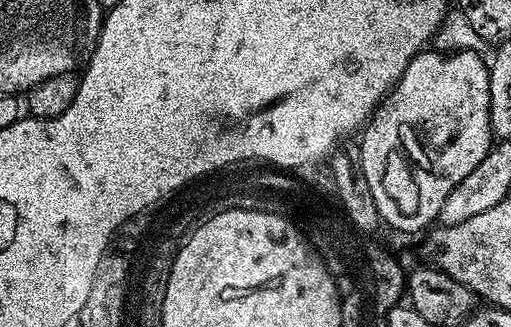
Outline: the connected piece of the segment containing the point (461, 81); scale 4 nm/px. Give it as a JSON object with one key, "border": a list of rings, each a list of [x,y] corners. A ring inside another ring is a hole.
{"border":[[[439,51],[419,53],[417,57],[412,58],[412,61],[406,67],[406,71],[400,77],[400,82],[394,86],[392,92],[388,94],[386,100],[376,110],[374,120],[363,130],[362,136],[364,138],[358,142],[362,171],[366,175],[366,183],[370,183],[370,195],[374,195],[374,203],[378,203],[380,219],[385,226],[392,225],[393,230],[400,230],[411,235],[416,235],[419,229],[425,228],[424,230],[427,230],[433,224],[431,221],[435,222],[439,218],[450,191],[454,191],[454,187],[458,187],[458,183],[462,183],[462,179],[466,179],[466,175],[470,175],[470,171],[474,171],[474,167],[478,167],[478,163],[482,163],[482,159],[488,154],[488,150],[493,148],[494,134],[490,123],[492,95],[488,73],[490,65],[487,60],[484,62],[482,58],[483,56],[480,53],[442,53]]]}

